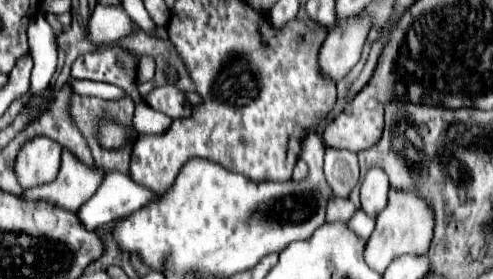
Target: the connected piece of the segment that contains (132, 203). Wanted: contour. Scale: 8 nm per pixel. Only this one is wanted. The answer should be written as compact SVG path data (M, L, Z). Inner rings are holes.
M110 171L106 173L94 197L90 197L90 201L74 211L74 215L88 231L94 231L96 227L108 225L120 217L126 217L128 213L138 211L142 205L154 199L154 193L142 189L142 185L136 185L128 175Z

